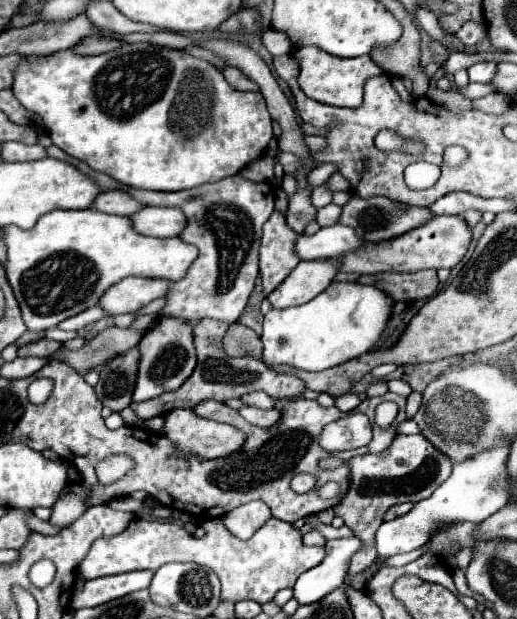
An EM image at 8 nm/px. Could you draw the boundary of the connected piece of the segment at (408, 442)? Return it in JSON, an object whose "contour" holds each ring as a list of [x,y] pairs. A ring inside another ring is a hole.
{"contour":[[[422,434],[418,436],[396,436],[392,446],[382,454],[354,456],[348,462],[352,470],[352,484],[348,494],[338,506],[334,506],[336,516],[340,516],[346,526],[364,542],[364,548],[350,562],[350,576],[364,572],[376,560],[374,534],[384,522],[384,514],[390,506],[400,502],[420,502],[428,498],[452,472],[452,462],[438,448],[432,446]]]}

